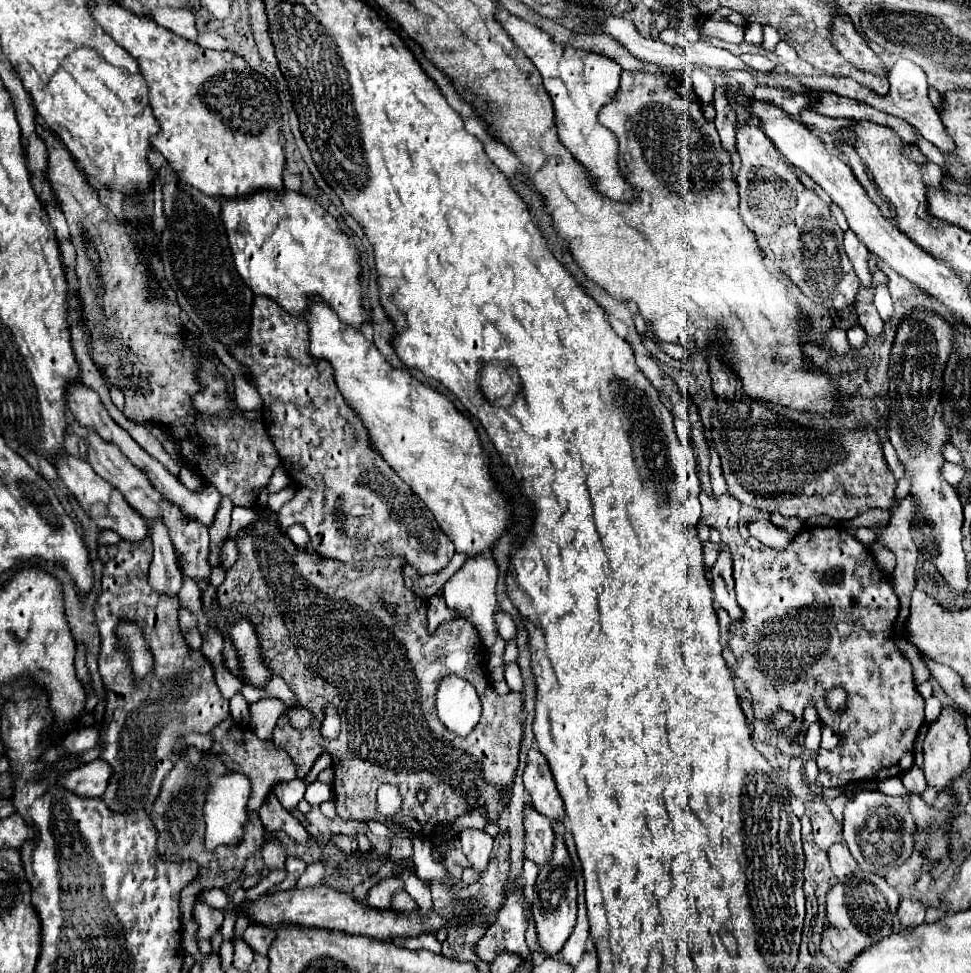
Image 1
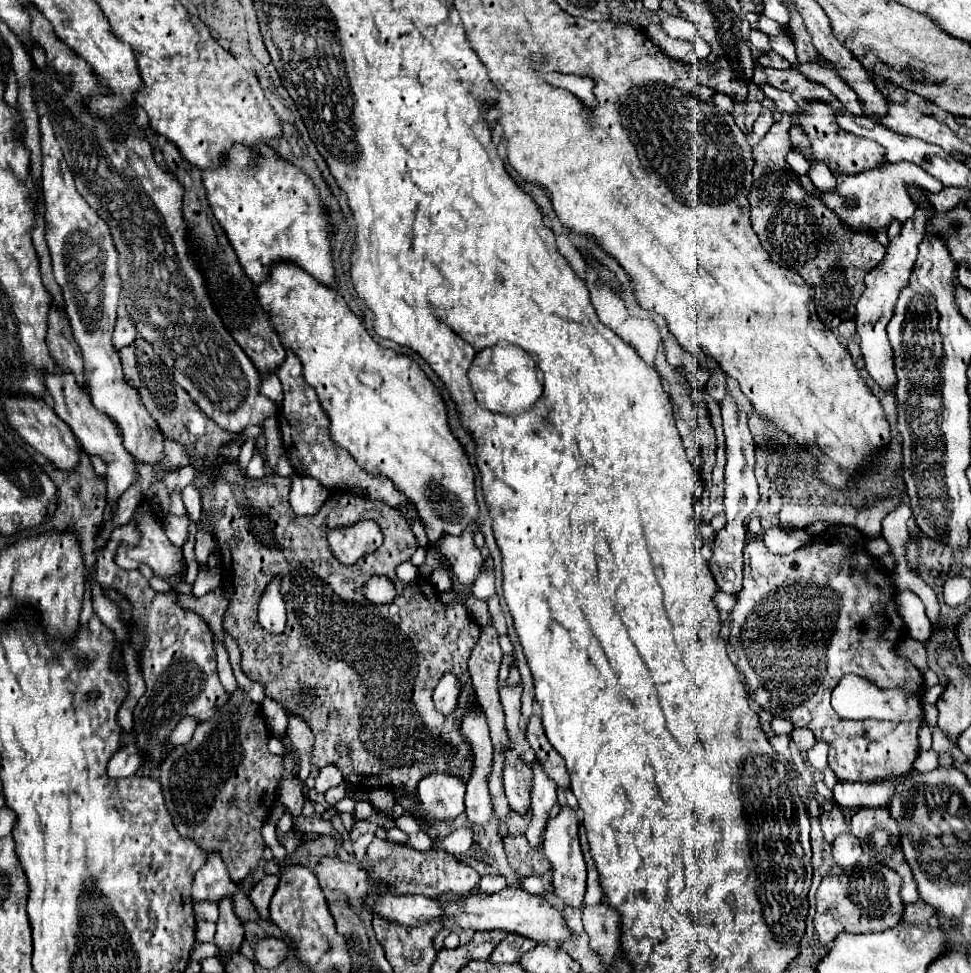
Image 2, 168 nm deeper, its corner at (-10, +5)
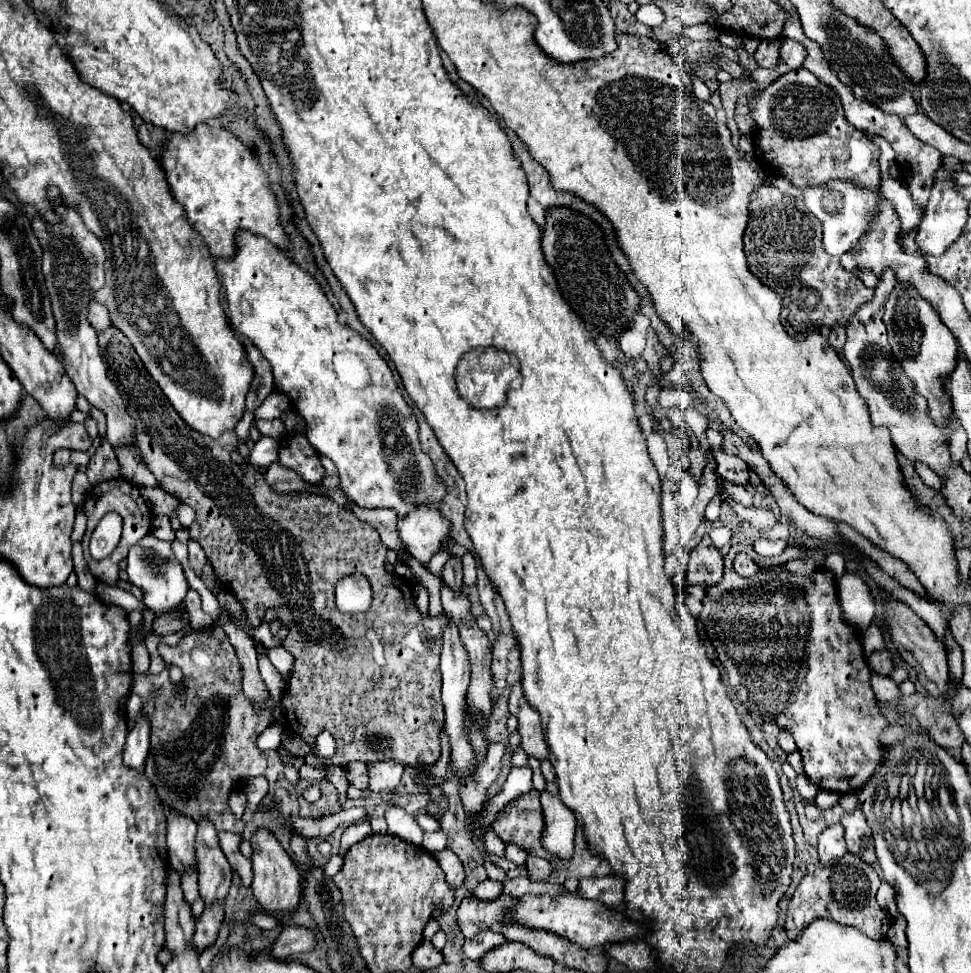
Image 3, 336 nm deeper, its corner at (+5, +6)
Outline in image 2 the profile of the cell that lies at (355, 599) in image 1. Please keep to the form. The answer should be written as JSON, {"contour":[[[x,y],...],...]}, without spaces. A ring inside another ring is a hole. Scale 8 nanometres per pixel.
{"contour":[[[137,337],[131,345],[119,351],[125,381],[131,383],[149,415],[157,421],[159,429],[165,437],[175,439],[185,445],[187,453],[193,457],[191,465],[199,471],[195,479],[195,487],[201,491],[203,511],[213,511],[213,531],[219,539],[219,549],[223,557],[221,585],[229,597],[229,607],[223,615],[223,629],[237,641],[241,649],[241,669],[243,673],[259,681],[265,687],[265,695],[273,701],[281,703],[287,715],[299,715],[313,731],[315,745],[311,751],[311,765],[325,767],[329,763],[337,765],[345,777],[345,783],[357,789],[373,789],[385,787],[393,791],[401,791],[405,797],[415,797],[415,789],[419,781],[431,773],[451,773],[463,781],[471,779],[473,773],[473,753],[471,745],[461,735],[461,721],[467,715],[467,709],[473,707],[475,689],[471,675],[467,671],[467,659],[479,641],[481,627],[471,619],[465,605],[449,605],[445,607],[439,601],[437,589],[429,583],[403,583],[395,575],[395,565],[409,561],[419,541],[411,529],[411,523],[383,501],[365,501],[351,493],[333,493],[319,513],[311,517],[299,517],[293,513],[289,505],[289,477],[265,475],[263,479],[247,479],[245,473],[237,467],[237,461],[221,461],[217,459],[217,451],[223,443],[235,439],[237,435],[227,433],[207,415],[203,415],[201,407],[189,397],[189,393],[175,383],[171,369],[161,361],[155,353],[153,345],[143,337]],[[359,519],[379,521],[385,541],[375,551],[357,561],[355,565],[339,565],[331,551],[327,549],[327,529],[339,525],[351,525]],[[277,575],[283,575],[281,593],[287,605],[287,627],[283,633],[269,633],[257,623],[257,599],[265,591],[265,585]],[[373,575],[387,575],[393,579],[397,595],[393,605],[397,607],[397,617],[391,621],[389,609],[385,613],[377,611],[377,605],[365,601],[361,589]],[[445,671],[453,671],[465,683],[459,709],[443,717],[433,705],[433,689]],[[301,687],[313,687],[319,699],[311,705],[299,705],[297,693]],[[337,745],[351,747],[347,755],[339,755],[335,751]]]}

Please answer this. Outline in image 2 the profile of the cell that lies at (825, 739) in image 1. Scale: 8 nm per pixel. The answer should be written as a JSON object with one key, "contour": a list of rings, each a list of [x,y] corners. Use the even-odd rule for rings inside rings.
{"contour":[[[817,741],[817,745],[807,753],[807,759],[815,769],[823,771],[823,767],[827,765],[827,751],[829,751],[829,741]]]}

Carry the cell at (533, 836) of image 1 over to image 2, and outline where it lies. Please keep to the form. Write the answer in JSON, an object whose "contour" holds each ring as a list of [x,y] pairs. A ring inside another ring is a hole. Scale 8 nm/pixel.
{"contour":[[[509,747],[505,771],[503,771],[503,787],[509,799],[511,811],[521,817],[531,813],[531,791],[533,791],[533,769],[523,765],[519,755]]]}

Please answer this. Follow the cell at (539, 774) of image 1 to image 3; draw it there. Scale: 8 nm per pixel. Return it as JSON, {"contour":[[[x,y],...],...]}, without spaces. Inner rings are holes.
{"contour":[[[520,684],[510,686],[510,712],[518,716],[518,734],[524,752],[536,756],[538,760],[548,758],[548,746],[540,724],[540,714],[526,702]]]}

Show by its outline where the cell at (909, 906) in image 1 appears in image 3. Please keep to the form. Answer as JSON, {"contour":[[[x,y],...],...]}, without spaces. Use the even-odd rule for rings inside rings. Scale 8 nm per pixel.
{"contour":[[[898,916],[898,920],[892,920],[892,926],[890,926],[890,930],[888,930],[888,940],[890,940],[898,950],[904,950],[904,948],[908,946],[908,942],[906,942],[906,934],[904,934],[904,928],[906,928],[904,918]]]}

